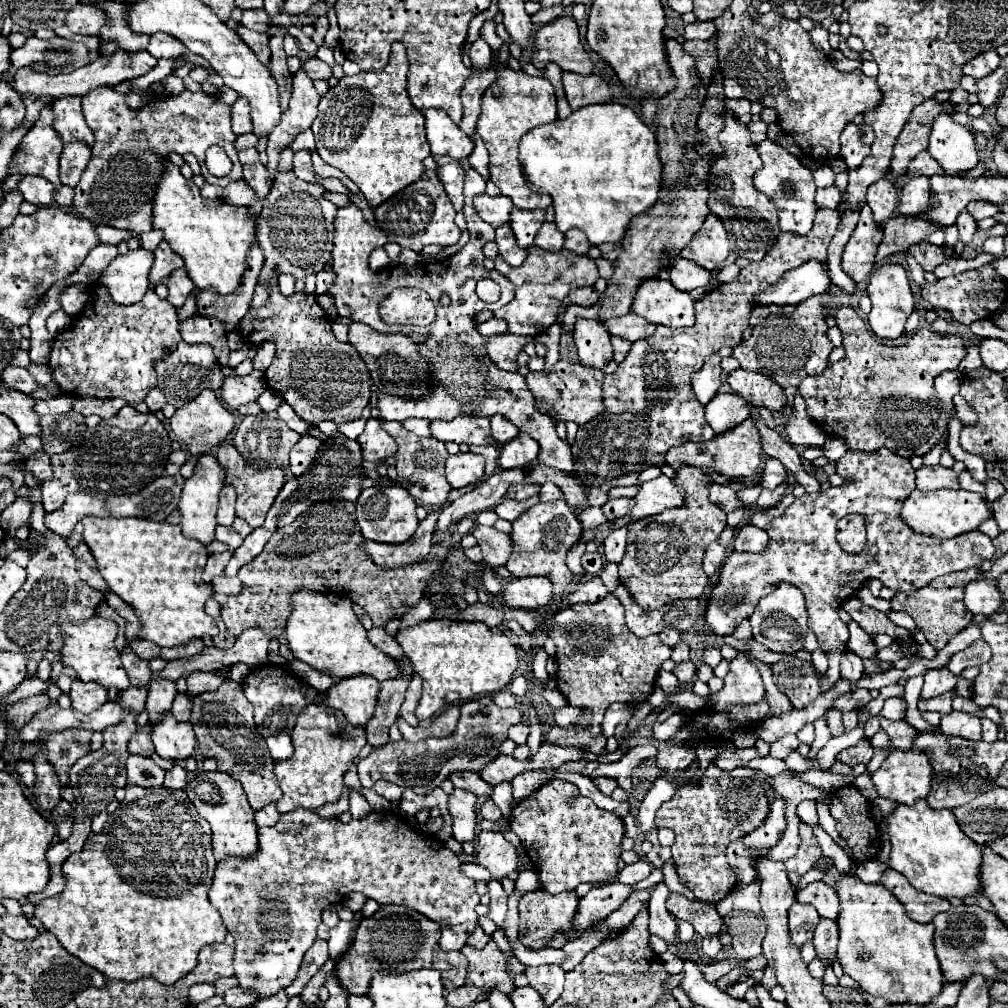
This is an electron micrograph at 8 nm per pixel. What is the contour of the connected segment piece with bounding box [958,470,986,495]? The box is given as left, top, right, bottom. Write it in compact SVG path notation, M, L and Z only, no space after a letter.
M968 470L961 472L958 479L959 485L964 489L964 491L976 491L976 493L980 493L980 495L984 495L984 493L986 493L984 485L982 485L982 483L978 483L978 481L974 481Z

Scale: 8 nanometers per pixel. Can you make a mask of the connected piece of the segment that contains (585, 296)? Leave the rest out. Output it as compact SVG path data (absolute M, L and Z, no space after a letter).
M580 287L574 289L572 293L568 293L568 297L564 297L564 303L558 311L558 324L562 327L564 325L564 311L570 305L580 305L580 307L592 307L598 303L598 291L594 287Z

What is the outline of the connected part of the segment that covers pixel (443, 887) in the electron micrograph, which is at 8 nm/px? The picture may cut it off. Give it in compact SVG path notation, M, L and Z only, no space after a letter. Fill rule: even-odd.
M296 809L284 813L274 827L258 827L258 851L254 857L224 857L216 863L208 899L236 939L234 969L240 987L256 991L258 999L264 999L286 989L296 979L304 953L316 941L322 911L352 891L360 891L380 905L404 905L426 915L440 925L440 949L460 951L478 925L474 909L480 903L474 879L462 875L460 865L458 855L442 841L412 829L406 817L396 811L372 811L364 819L342 823L336 817L322 819L314 811Z

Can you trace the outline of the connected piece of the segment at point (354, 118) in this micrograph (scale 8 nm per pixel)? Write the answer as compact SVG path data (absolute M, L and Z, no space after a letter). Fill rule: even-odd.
M394 43L390 61L384 69L344 77L342 81L338 81L336 87L328 89L328 93L320 99L318 117L312 123L318 155L324 159L324 163L338 167L348 179L352 179L364 193L370 207L378 207L380 203L388 201L394 193L418 181L424 173L424 159L430 155L430 145L424 133L424 115L412 105L406 93L406 73L406 47L402 43Z

